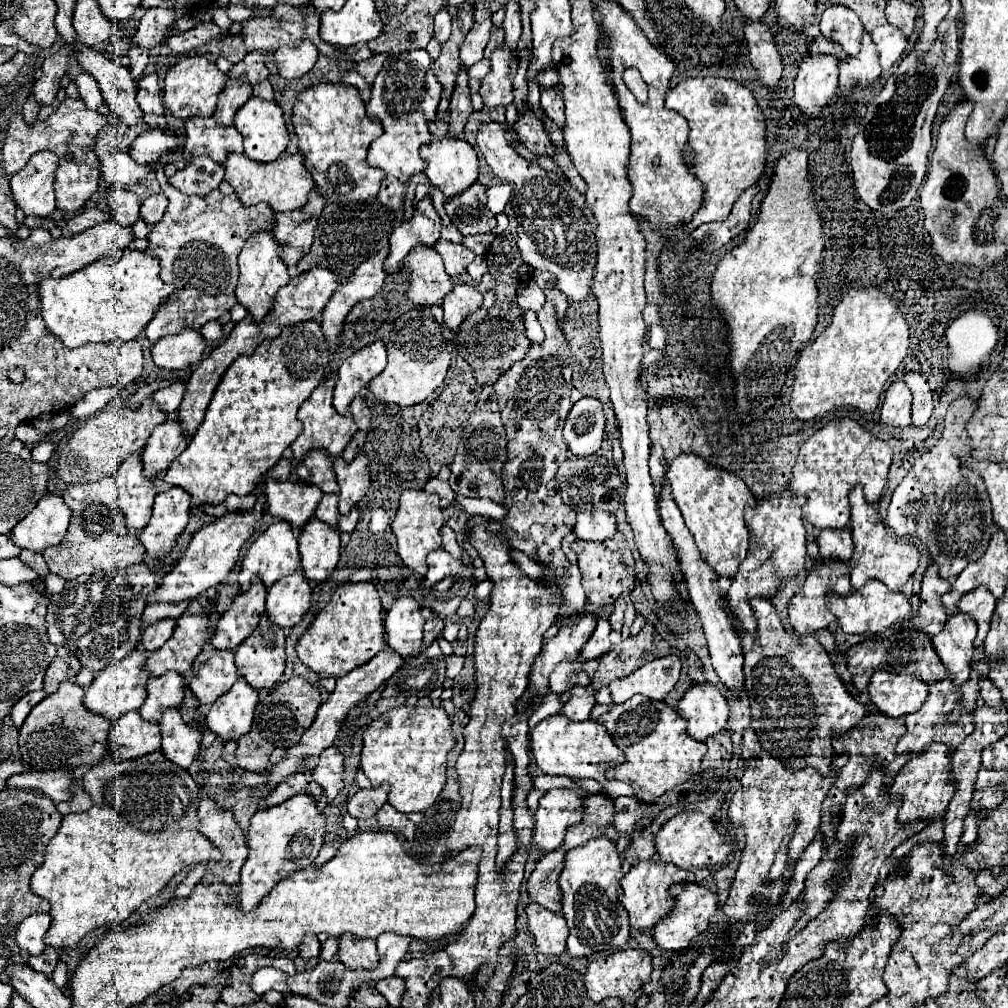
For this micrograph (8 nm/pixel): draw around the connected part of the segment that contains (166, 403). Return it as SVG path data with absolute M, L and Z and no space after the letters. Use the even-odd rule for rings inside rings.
M174 383L166 389L160 389L152 395L152 399L166 411L166 413L176 413L180 407L180 401L184 397L184 383Z

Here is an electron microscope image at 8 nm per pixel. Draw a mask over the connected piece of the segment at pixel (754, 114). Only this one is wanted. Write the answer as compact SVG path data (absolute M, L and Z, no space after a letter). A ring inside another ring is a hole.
M708 77L708 79L684 79L672 91L668 91L666 107L678 111L690 125L686 159L688 159L692 171L704 183L704 189L706 189L702 209L694 215L694 219L688 225L684 225L684 229L690 233L702 223L724 221L730 215L736 199L750 185L754 185L762 177L764 167L766 167L766 153L768 153L768 147L766 147L766 119L764 119L758 103L756 103L752 91L738 85L732 79L712 79L712 77Z

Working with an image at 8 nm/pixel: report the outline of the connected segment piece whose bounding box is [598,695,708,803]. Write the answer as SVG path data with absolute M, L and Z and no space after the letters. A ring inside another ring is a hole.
M634 695L622 705L614 705L610 713L598 721L608 729L614 743L624 751L626 761L614 767L614 779L632 785L634 795L646 803L656 801L672 787L688 781L698 773L706 743L686 735L686 721L664 701L652 701L644 695Z

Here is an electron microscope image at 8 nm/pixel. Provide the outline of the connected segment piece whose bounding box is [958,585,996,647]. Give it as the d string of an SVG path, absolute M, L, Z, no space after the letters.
M976 587L976 591L970 591L968 595L964 595L958 603L958 609L962 613L968 613L976 619L978 623L978 635L976 635L976 647L980 647L984 643L984 637L990 629L990 617L996 609L996 597L988 591L988 587Z

